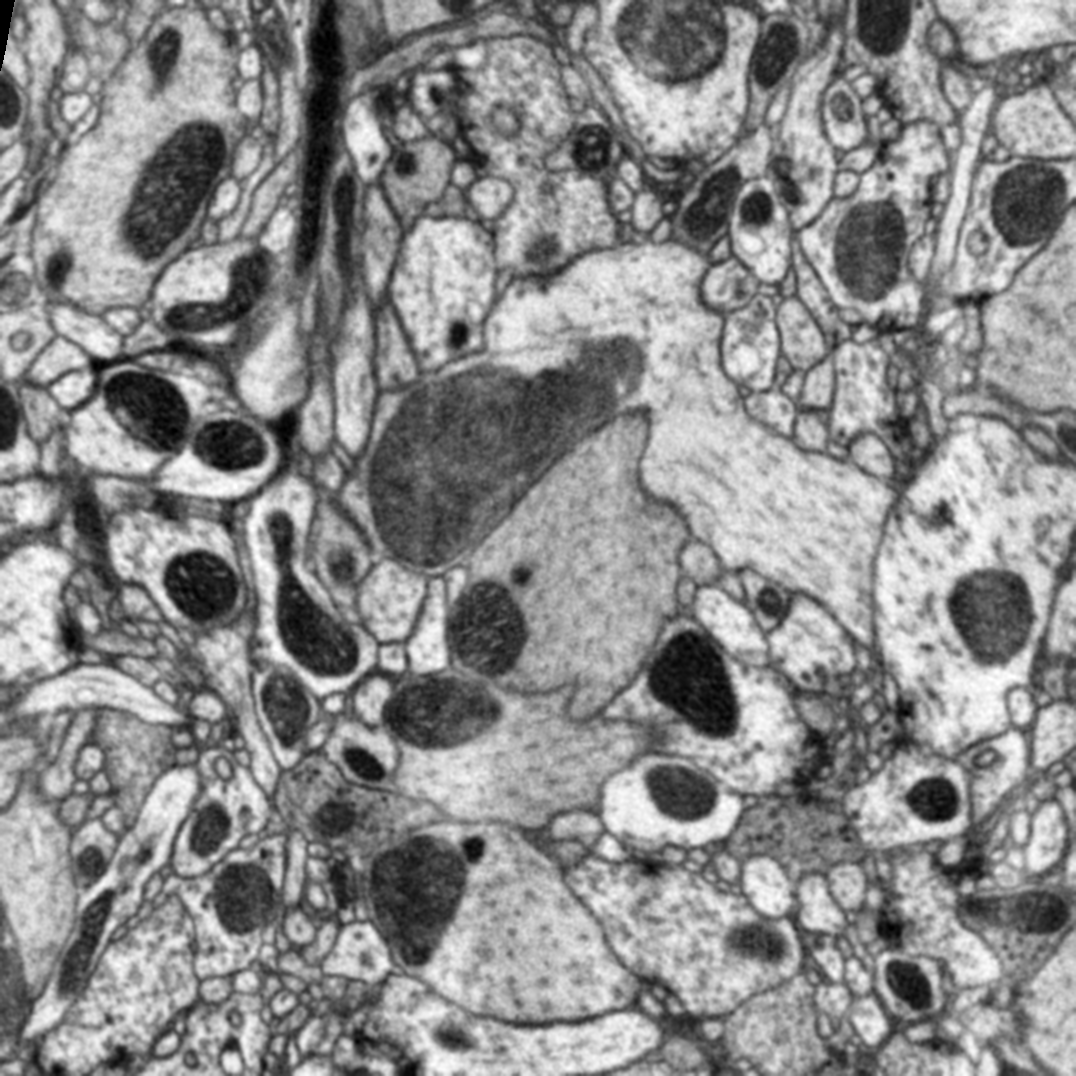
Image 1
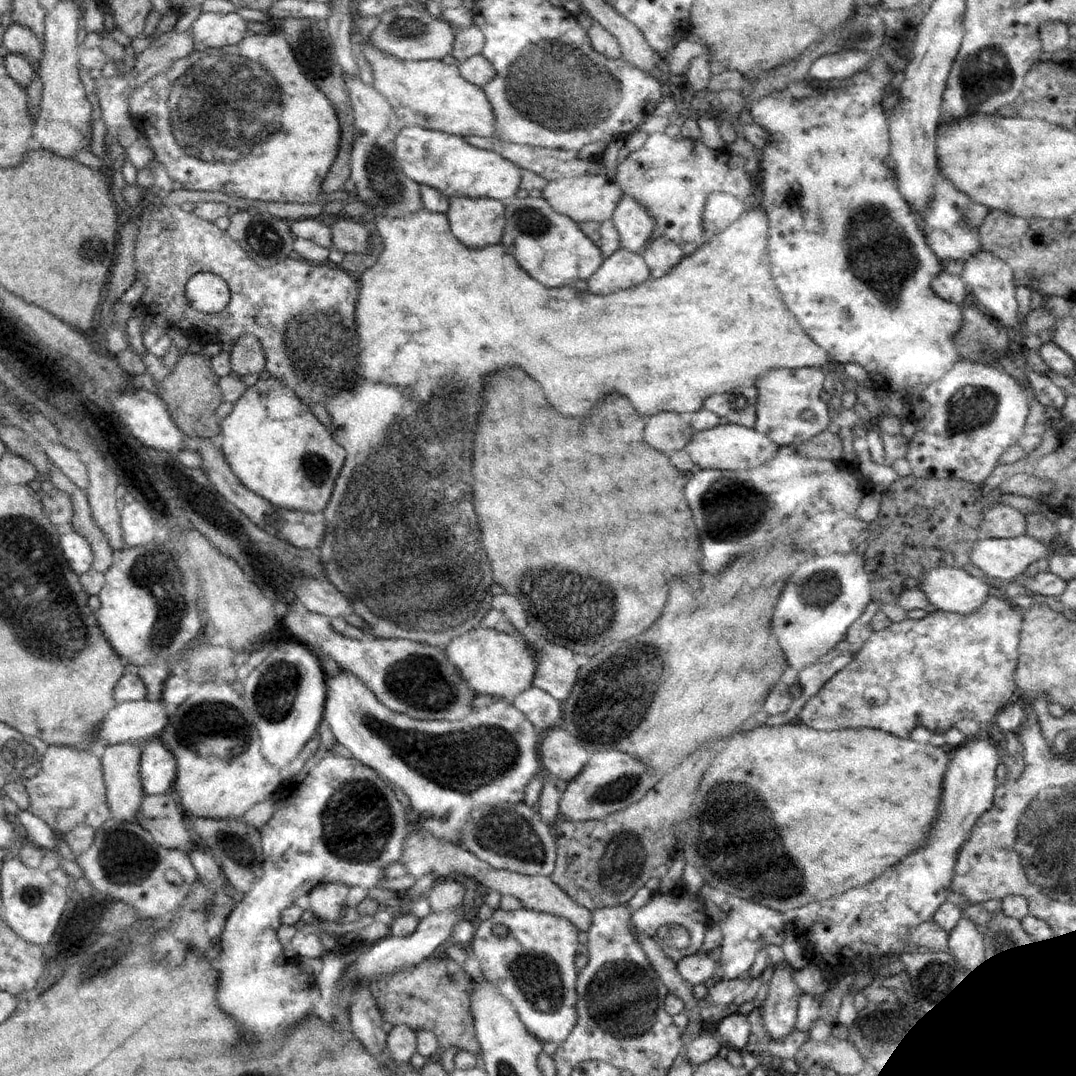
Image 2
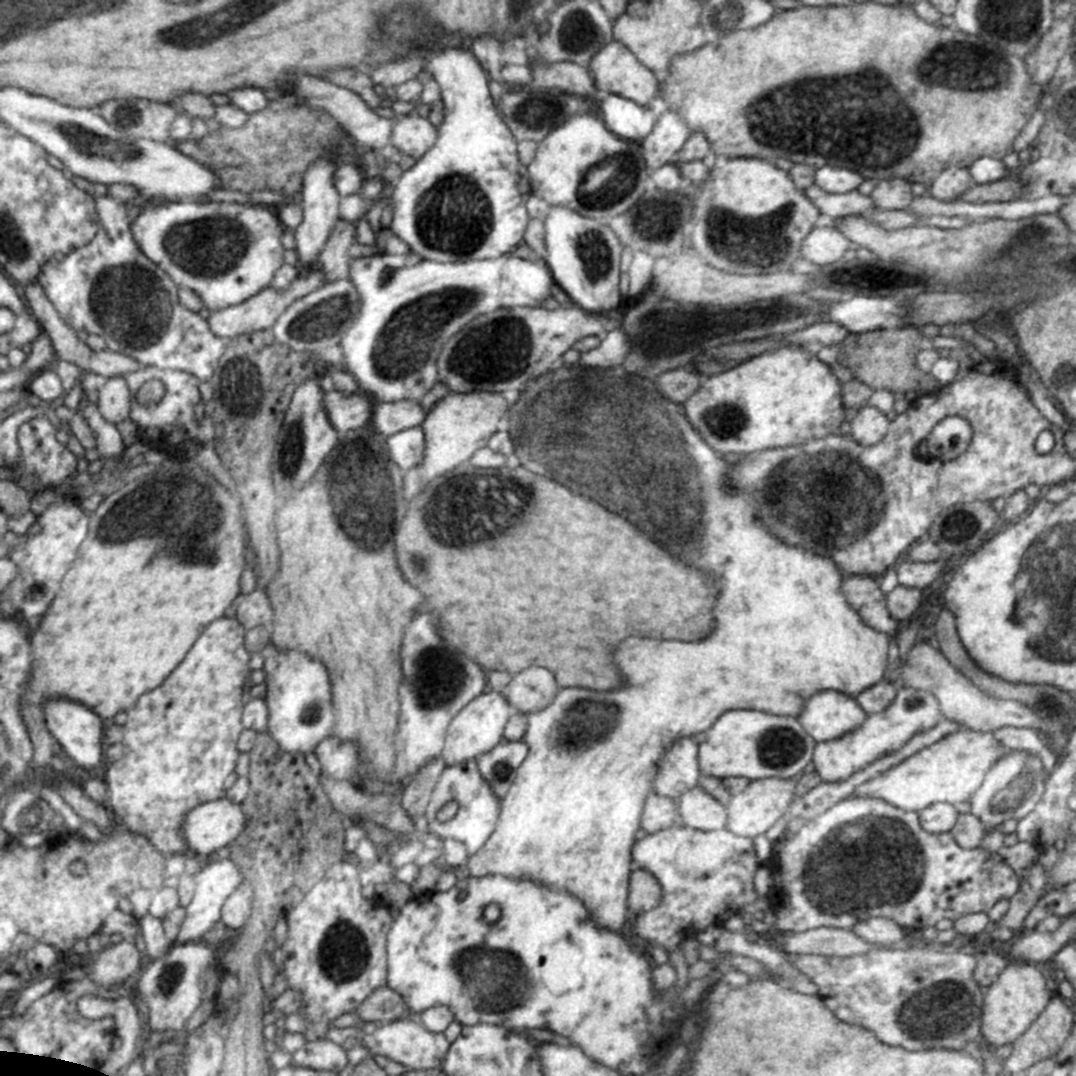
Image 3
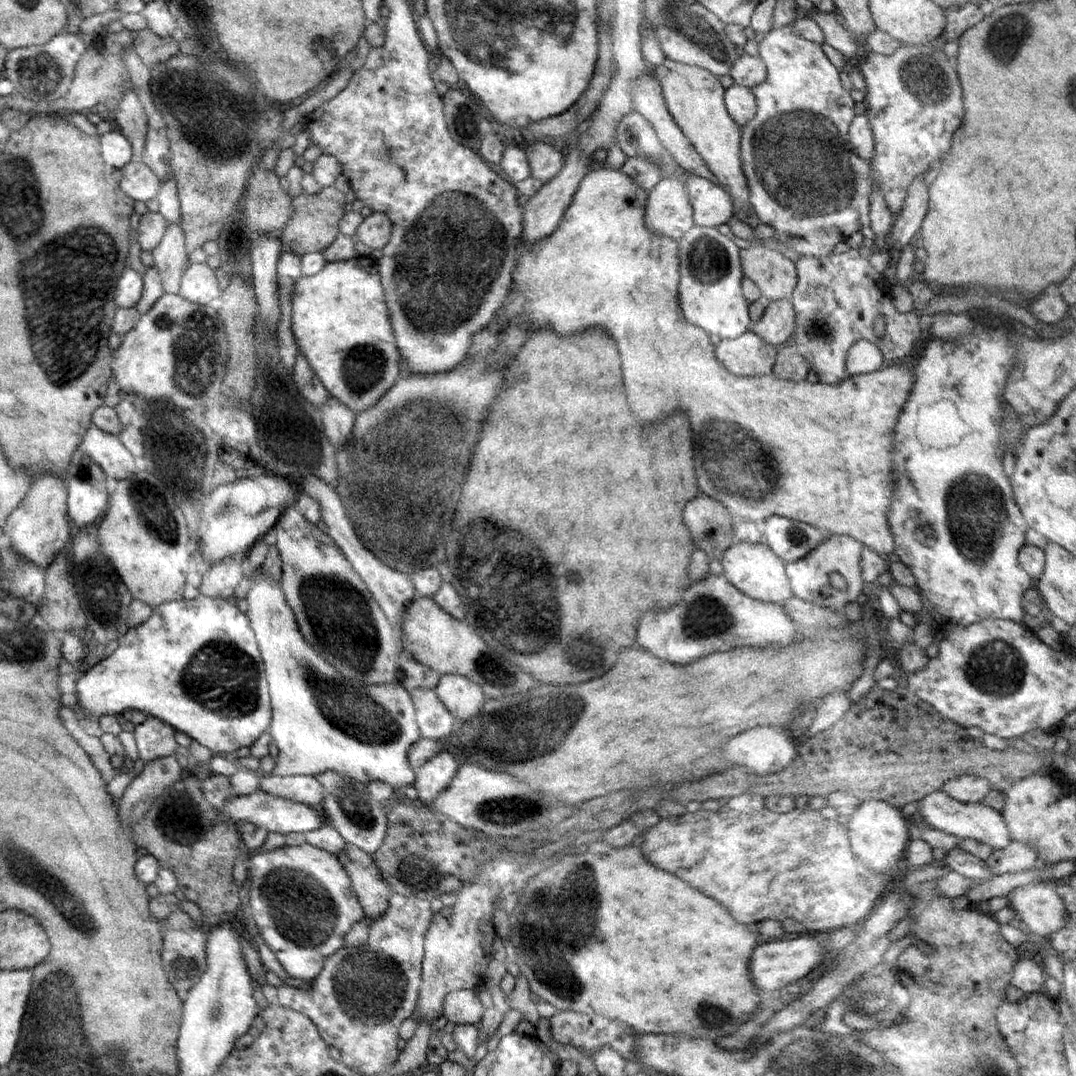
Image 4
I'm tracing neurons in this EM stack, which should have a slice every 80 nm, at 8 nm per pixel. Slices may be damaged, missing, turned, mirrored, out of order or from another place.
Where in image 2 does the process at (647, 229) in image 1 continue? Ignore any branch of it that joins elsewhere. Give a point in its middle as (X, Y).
(350, 237)

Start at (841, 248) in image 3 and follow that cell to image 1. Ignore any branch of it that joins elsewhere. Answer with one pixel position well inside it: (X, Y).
(275, 238)

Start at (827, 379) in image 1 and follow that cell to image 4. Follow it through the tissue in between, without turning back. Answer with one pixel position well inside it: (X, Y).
(778, 323)

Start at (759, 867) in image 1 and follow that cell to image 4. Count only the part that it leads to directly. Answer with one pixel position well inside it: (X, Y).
(879, 836)

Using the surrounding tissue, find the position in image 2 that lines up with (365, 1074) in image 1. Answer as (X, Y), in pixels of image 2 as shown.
(848, 1006)

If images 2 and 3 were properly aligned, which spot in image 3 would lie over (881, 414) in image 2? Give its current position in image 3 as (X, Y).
(400, 876)

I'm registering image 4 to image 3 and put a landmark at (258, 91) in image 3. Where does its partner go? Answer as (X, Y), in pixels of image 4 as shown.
(137, 866)

